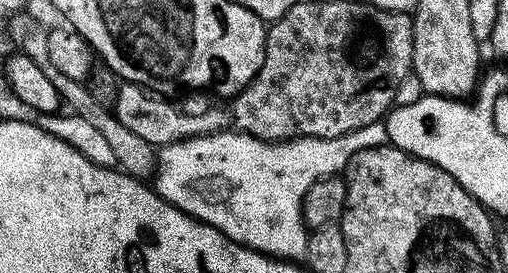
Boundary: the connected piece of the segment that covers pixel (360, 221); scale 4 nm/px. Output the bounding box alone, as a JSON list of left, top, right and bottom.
[340,144,458,252]

